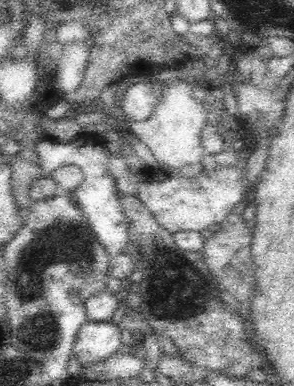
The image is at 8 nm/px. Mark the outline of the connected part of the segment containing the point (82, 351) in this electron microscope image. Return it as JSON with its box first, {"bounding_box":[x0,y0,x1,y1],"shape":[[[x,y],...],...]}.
{"bounding_box":[73,321,121,368],"shape":[[[85,321],[75,336],[73,357],[82,368],[109,359],[121,350],[120,332],[113,321]]]}

